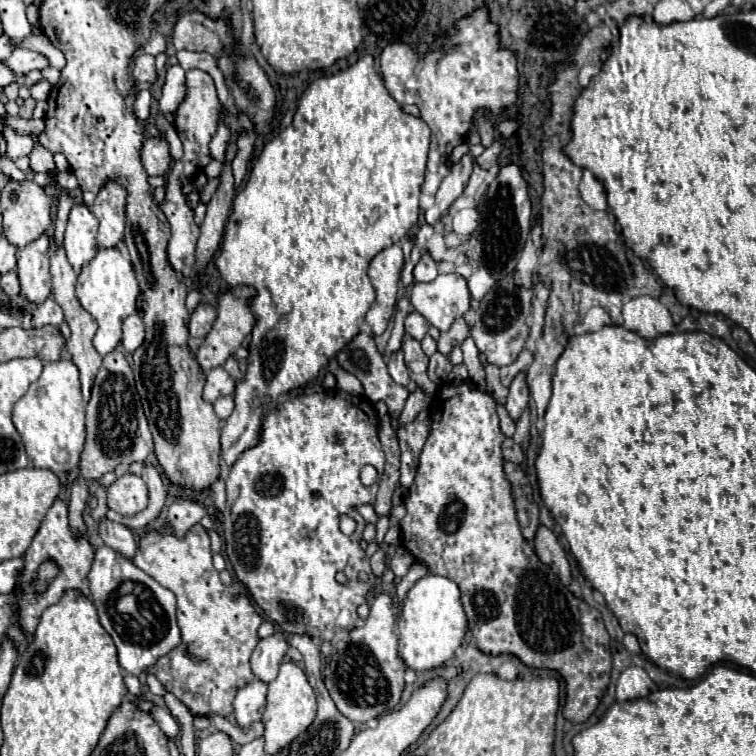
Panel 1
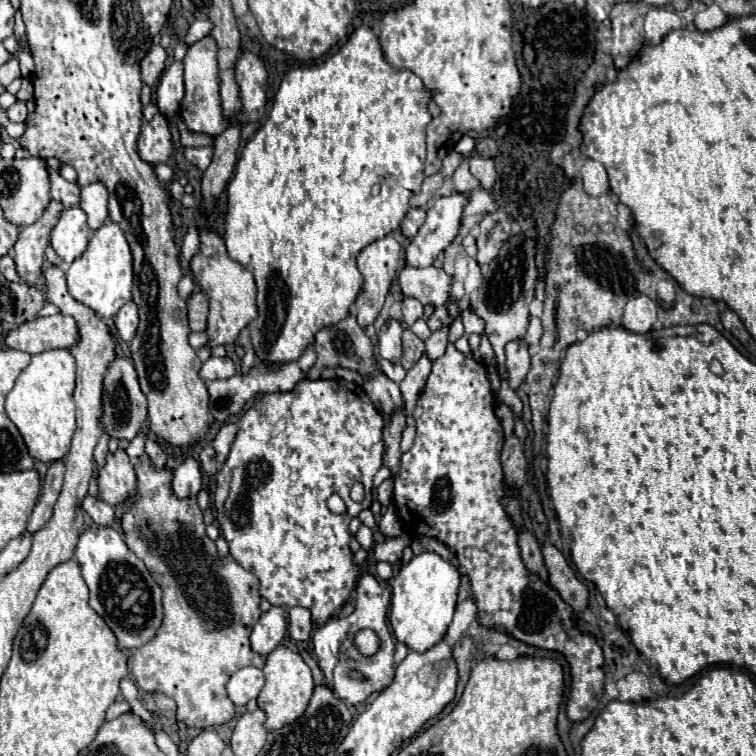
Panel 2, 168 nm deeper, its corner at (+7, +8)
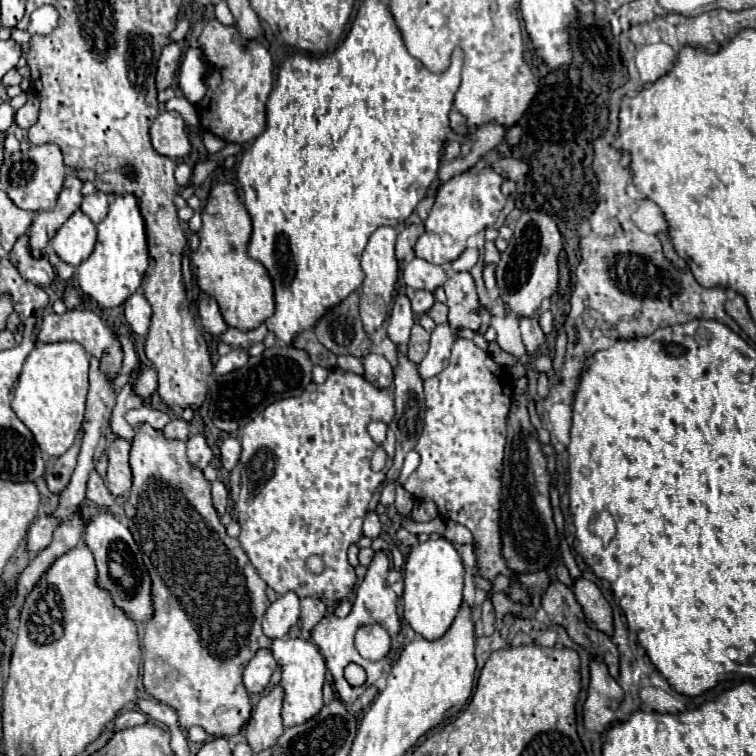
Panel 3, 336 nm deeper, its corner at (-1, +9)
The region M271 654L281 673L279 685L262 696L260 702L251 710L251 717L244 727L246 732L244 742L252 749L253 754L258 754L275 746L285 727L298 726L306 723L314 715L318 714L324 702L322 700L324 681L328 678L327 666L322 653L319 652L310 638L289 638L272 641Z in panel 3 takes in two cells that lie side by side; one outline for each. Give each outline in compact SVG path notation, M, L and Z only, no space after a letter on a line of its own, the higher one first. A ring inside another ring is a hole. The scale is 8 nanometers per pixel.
M289 638L272 641L271 654L281 673L279 685L283 691L281 720L283 726L291 728L306 723L318 714L324 702L322 700L324 681L328 678L327 666L322 653L310 638Z
M277 685L268 695L262 696L260 702L251 710L251 717L244 727L246 732L244 742L252 749L253 754L258 754L275 746L285 726L281 720L283 691Z

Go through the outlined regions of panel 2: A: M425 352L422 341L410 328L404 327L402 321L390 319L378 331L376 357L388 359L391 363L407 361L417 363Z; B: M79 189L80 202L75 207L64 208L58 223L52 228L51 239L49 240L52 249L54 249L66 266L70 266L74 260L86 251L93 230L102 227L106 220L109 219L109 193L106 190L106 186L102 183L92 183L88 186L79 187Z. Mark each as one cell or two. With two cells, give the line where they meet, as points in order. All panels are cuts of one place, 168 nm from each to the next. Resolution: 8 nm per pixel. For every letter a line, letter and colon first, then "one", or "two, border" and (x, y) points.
A: two, border (405, 327), (401, 334), (401, 359)
B: two, border (76, 206), (83, 210), (86, 215), (86, 222), (92, 230)

